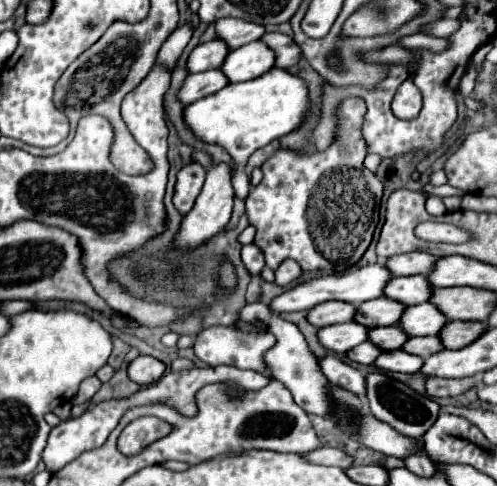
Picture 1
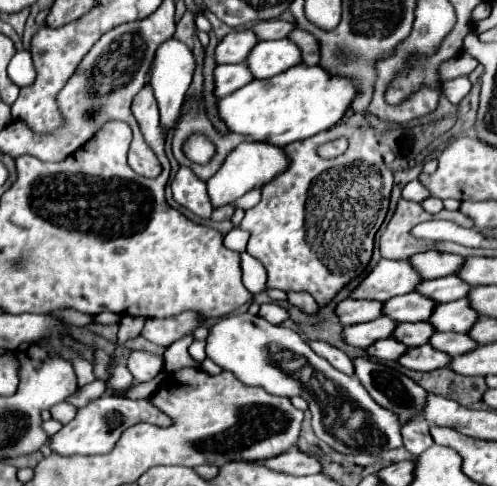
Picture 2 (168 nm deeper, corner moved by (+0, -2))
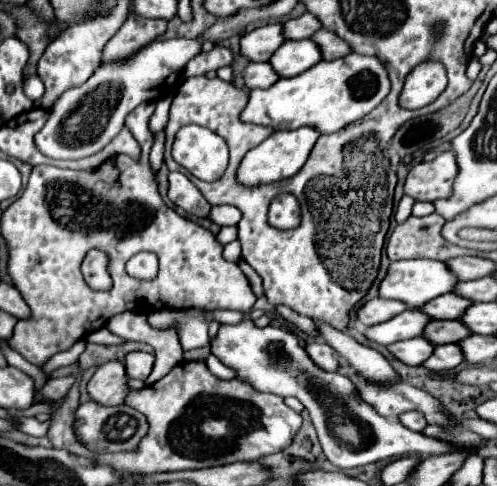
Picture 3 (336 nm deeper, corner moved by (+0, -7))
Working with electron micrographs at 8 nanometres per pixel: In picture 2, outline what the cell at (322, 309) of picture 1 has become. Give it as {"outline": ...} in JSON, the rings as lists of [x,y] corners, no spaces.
{"outline":[[[344,299],[336,307],[336,315],[342,325],[356,325],[378,319],[382,315],[384,303],[378,301],[360,301],[360,299]]]}

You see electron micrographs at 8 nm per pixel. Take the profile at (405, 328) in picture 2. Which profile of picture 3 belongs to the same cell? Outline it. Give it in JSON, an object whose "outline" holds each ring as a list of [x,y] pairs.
{"outline":[[[432,320],[430,324],[426,324],[422,338],[426,338],[430,344],[438,346],[438,344],[458,342],[456,338],[462,340],[468,334],[470,334],[470,330],[458,320]]]}

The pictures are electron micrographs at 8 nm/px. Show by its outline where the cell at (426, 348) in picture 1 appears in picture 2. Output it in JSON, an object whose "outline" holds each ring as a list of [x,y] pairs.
{"outline":[[[434,333],[430,339],[430,345],[452,357],[464,355],[478,347],[474,339],[470,339],[470,335],[462,335],[462,333]]]}

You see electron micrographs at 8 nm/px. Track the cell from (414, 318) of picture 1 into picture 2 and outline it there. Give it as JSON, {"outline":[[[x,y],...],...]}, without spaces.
{"outline":[[[458,299],[450,303],[442,303],[434,309],[434,315],[430,317],[430,323],[434,323],[436,331],[456,331],[456,333],[468,333],[470,327],[480,319],[478,311],[472,309],[468,299]]]}

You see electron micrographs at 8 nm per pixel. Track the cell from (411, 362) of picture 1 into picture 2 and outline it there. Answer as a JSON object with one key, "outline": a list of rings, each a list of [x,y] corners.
{"outline":[[[422,345],[422,347],[410,347],[398,361],[400,365],[414,369],[414,371],[434,371],[434,369],[442,369],[450,363],[450,355],[446,355],[444,351],[438,351],[430,345]]]}

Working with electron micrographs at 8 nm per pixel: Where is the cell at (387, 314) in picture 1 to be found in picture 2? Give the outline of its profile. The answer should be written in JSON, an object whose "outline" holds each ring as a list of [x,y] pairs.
{"outline":[[[410,293],[410,295],[400,295],[396,299],[390,299],[384,307],[384,315],[392,317],[394,321],[408,321],[408,323],[416,323],[416,321],[428,321],[434,307],[438,303],[434,303],[434,299],[422,295],[422,293]]]}

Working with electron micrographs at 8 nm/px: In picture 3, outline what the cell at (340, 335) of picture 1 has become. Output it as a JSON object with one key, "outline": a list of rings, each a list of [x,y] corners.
{"outline":[[[408,308],[402,314],[378,324],[378,326],[370,326],[364,330],[364,336],[376,344],[394,344],[398,340],[408,340],[408,338],[416,338],[422,334],[422,328],[428,324],[428,316],[424,316],[420,310]]]}

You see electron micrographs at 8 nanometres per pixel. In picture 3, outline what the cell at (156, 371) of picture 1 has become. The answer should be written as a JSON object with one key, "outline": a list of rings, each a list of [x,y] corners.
{"outline":[[[128,352],[124,358],[124,366],[126,366],[126,374],[130,378],[146,380],[148,374],[152,372],[154,356],[148,352]]]}

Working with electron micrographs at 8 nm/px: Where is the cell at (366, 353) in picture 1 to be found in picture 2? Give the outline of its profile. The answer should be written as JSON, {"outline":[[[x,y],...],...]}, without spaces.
{"outline":[[[390,337],[390,339],[382,339],[382,341],[374,343],[374,345],[368,347],[366,351],[368,351],[368,355],[372,355],[372,357],[376,357],[376,359],[396,361],[396,359],[400,359],[400,357],[408,351],[408,347],[406,347],[404,343],[398,343],[398,339]]]}

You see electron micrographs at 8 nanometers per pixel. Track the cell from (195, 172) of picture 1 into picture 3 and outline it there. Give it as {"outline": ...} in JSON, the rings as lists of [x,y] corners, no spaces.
{"outline":[[[170,172],[168,198],[170,198],[178,208],[186,210],[188,215],[198,216],[198,218],[208,218],[210,208],[212,208],[212,206],[206,202],[206,198],[198,192],[198,188],[196,188],[182,172]]]}

